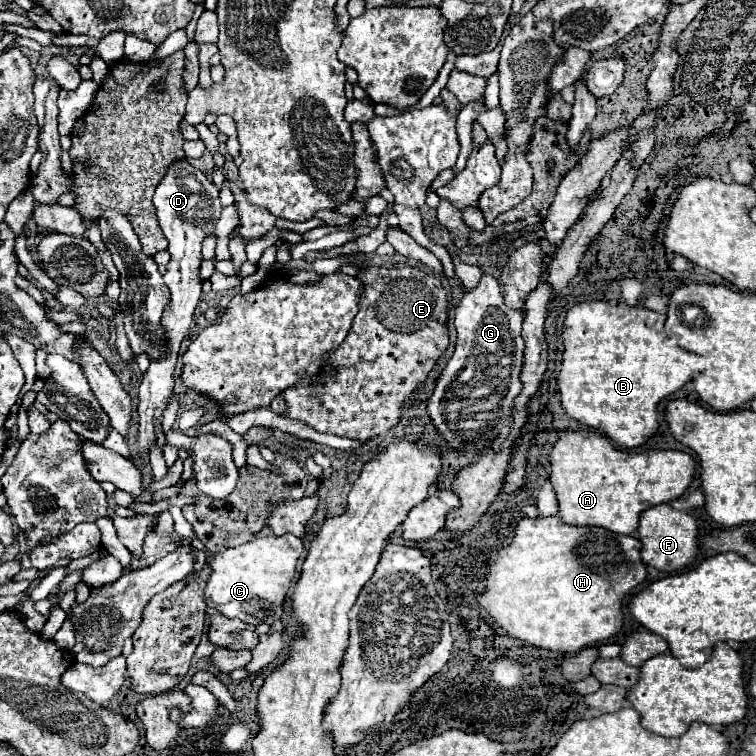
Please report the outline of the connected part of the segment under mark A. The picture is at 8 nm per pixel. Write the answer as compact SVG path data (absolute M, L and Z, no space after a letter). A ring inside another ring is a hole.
M568 430L550 452L550 482L558 498L558 516L566 524L602 526L616 534L634 534L642 510L678 498L692 482L694 460L678 450L622 450L592 430Z

